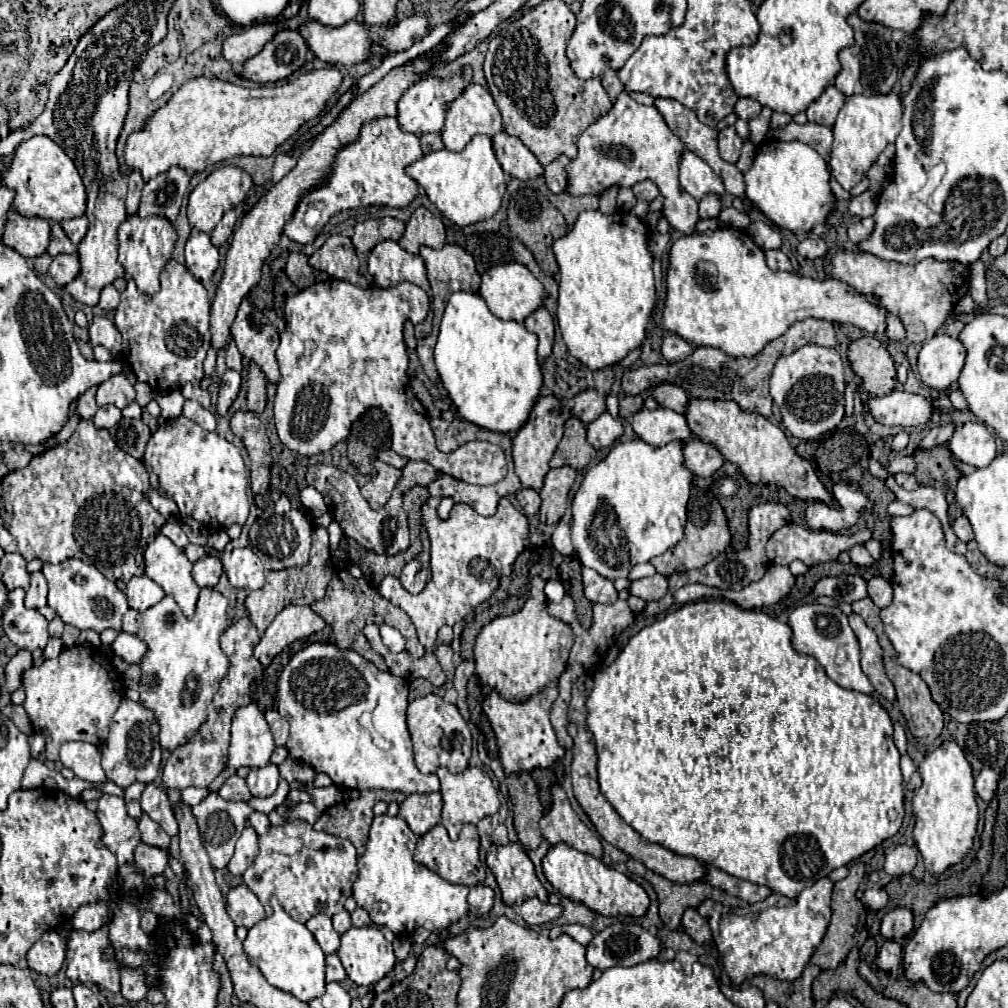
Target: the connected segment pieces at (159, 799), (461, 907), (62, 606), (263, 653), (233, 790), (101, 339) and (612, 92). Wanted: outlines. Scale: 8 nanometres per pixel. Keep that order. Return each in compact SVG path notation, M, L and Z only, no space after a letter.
M146 785L144 793L142 793L142 809L170 835L178 835L178 823L174 819L172 813L172 805L170 799L166 795L166 791L162 791L158 785Z
M374 817L366 853L358 859L358 879L354 883L354 899L366 909L378 927L388 927L396 937L410 937L418 927L440 931L458 923L468 913L468 887L452 885L428 867L416 863L414 849L418 837L408 829L402 817Z
M66 559L60 565L46 563L42 573L50 587L48 605L64 623L74 625L78 629L92 629L96 633L102 633L104 629L122 631L122 615L128 611L126 595L92 563L84 563L80 559Z
M288 605L268 625L260 643L254 647L254 657L264 667L268 667L270 661L278 653L282 653L288 645L292 645L298 639L310 637L316 631L322 631L324 625L326 625L324 619L316 615L308 605L306 607Z
M238 775L228 777L226 783L222 785L222 789L218 791L218 795L228 799L228 801L250 801L252 799L246 781L242 777L238 777Z
M96 315L90 325L88 325L88 333L90 333L90 345L104 345L114 359L122 359L122 347L120 347L120 333L116 331L114 323L108 321L106 317Z
M616 71L606 73L606 75L602 77L602 85L604 85L604 89L608 91L608 95L610 95L610 99L612 99L612 101L616 101L616 99L618 99L618 95L624 91L624 85L622 85L622 83L620 83L620 79L616 77Z

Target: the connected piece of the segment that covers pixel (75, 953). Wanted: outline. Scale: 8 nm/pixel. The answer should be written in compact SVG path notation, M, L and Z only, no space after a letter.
M102 925L100 929L88 933L72 929L66 939L66 977L72 983L96 983L100 987L106 987L112 993L120 991L120 971L118 963L114 959L106 957L106 951L112 949L112 943L108 939L108 925Z

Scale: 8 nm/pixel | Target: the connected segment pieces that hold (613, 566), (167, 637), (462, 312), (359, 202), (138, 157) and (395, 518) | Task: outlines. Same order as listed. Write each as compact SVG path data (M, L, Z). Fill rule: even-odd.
M634 439L614 445L606 459L588 469L580 489L572 499L572 543L584 567L590 567L598 575L616 581L618 577L628 577L636 563L646 563L652 557L662 555L684 537L686 505L694 475L684 469L682 461L684 455L678 441L672 441L664 447L652 447L642 439Z
M200 589L196 613L192 619L186 619L176 605L176 601L166 595L156 605L140 613L142 625L138 637L146 641L148 653L144 655L140 669L140 703L156 713L160 721L160 745L162 749L176 749L196 733L204 723L206 707L212 701L212 695L218 691L220 681L228 673L228 657L218 645L220 635L228 627L226 617L228 601L216 589ZM194 679L196 687L188 691L188 681Z
M452 293L434 347L440 381L458 413L484 429L514 433L528 421L542 387L542 371L536 357L538 337L522 323L494 317L478 293Z
M382 117L370 121L360 129L360 139L352 145L340 149L336 163L332 167L332 177L324 187L312 189L306 193L292 215L292 221L284 227L284 233L294 243L314 241L318 231L326 221L344 209L368 207L368 205L386 205L386 207L408 207L420 193L418 183L406 173L406 167L424 157L420 139L412 133L406 133L398 127L396 117Z
M336 67L312 69L284 85L256 89L220 79L192 79L184 83L140 131L128 137L124 151L126 163L130 169L140 169L144 181L148 181L172 165L198 173L208 165L238 155L270 157L276 147L290 139L306 121L320 115L340 83L342 73Z
M408 461L406 467L402 469L402 479L396 483L392 497L388 499L386 507L372 511L366 503L366 499L360 495L360 489L354 481L352 475L348 475L346 471L340 471L336 467L330 465L312 465L308 467L306 473L306 481L308 485L312 485L314 489L318 489L324 497L324 501L328 503L330 515L334 517L334 521L342 527L344 535L356 539L364 549L370 549L374 553L382 553L382 555L396 555L400 551L406 551L410 545L410 537L408 537L408 521L406 521L406 511L402 509L402 497L406 491L410 491L414 485L428 485L430 481L436 479L438 471L428 465L426 461Z

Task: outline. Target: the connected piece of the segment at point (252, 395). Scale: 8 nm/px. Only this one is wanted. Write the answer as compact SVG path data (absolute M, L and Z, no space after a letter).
M250 363L248 371L248 409L260 415L266 407L266 377L256 363Z

